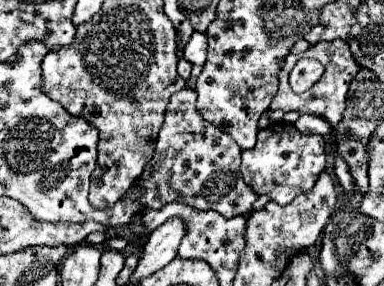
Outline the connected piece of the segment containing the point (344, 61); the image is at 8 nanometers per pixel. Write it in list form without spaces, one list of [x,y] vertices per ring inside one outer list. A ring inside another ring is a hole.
[[[335,39],[335,41],[329,41],[329,43],[317,43],[313,47],[309,47],[305,53],[301,55],[295,55],[295,53],[289,53],[285,57],[285,67],[281,69],[279,73],[279,91],[277,95],[273,97],[271,101],[271,109],[281,109],[281,111],[297,111],[297,113],[311,113],[311,115],[317,115],[317,117],[323,117],[331,123],[331,127],[335,129],[337,123],[341,121],[341,115],[345,111],[345,97],[347,97],[347,91],[349,91],[349,83],[353,81],[353,77],[357,75],[359,67],[349,51],[349,45],[343,41],[343,39]],[[301,57],[309,57],[309,59],[317,59],[321,61],[321,65],[325,65],[325,73],[323,77],[305,93],[295,93],[291,91],[289,87],[289,73],[293,69],[293,65],[301,59]]]

